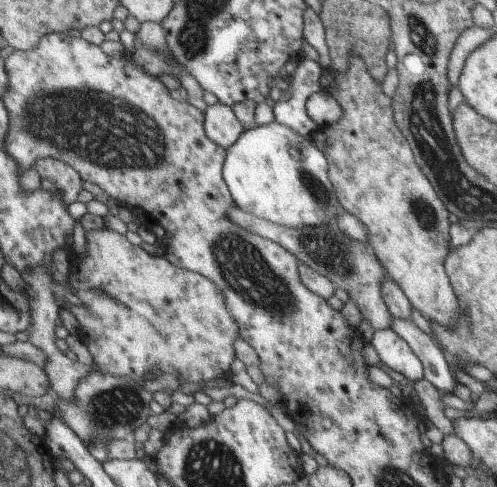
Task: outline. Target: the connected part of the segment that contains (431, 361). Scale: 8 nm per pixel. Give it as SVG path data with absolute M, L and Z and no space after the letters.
M391 315L391 329L413 348L422 361L423 379L435 385L439 394L455 393L457 382L449 373L441 349L434 340L421 331L411 319L398 319Z

